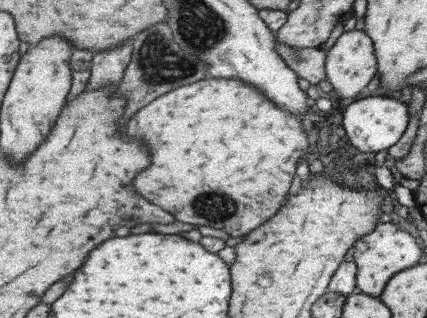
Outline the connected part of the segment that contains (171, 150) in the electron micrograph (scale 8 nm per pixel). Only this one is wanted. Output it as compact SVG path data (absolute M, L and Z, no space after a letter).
M204 78L204 80L198 80L194 84L186 84L182 88L176 88L174 92L166 92L164 96L152 100L148 106L138 110L130 118L126 128L128 128L130 136L136 136L136 138L144 140L146 146L150 148L150 168L146 168L146 172L140 172L134 178L134 188L138 190L138 194L142 194L146 200L150 200L152 204L160 206L162 210L170 212L180 222L194 224L201 229L204 226L212 226L212 228L224 230L224 232L236 238L247 235L280 211L282 202L287 198L292 181L294 180L298 161L303 156L308 155L308 146L310 146L300 115L284 112L282 108L272 104L260 90L256 90L256 88L252 88L246 82L236 80L236 78Z

